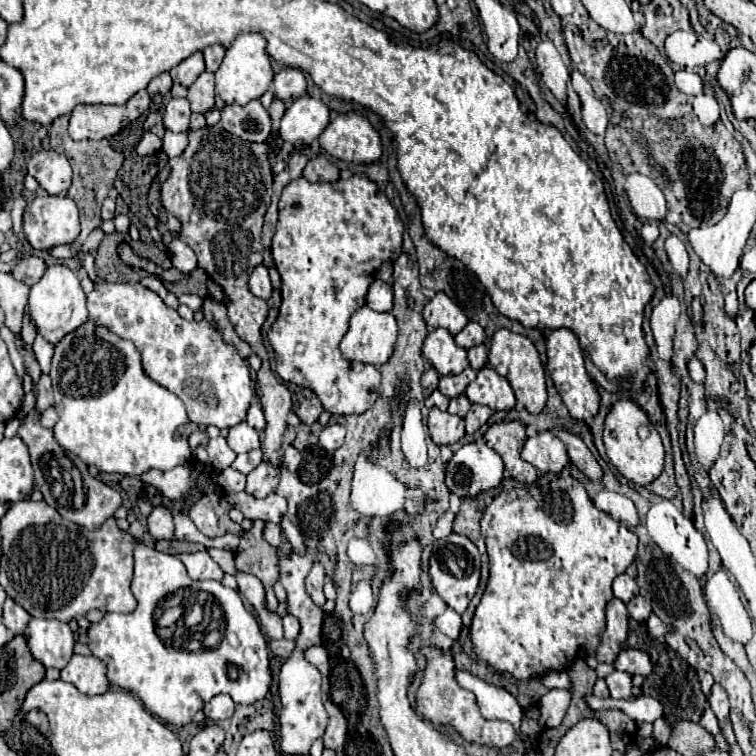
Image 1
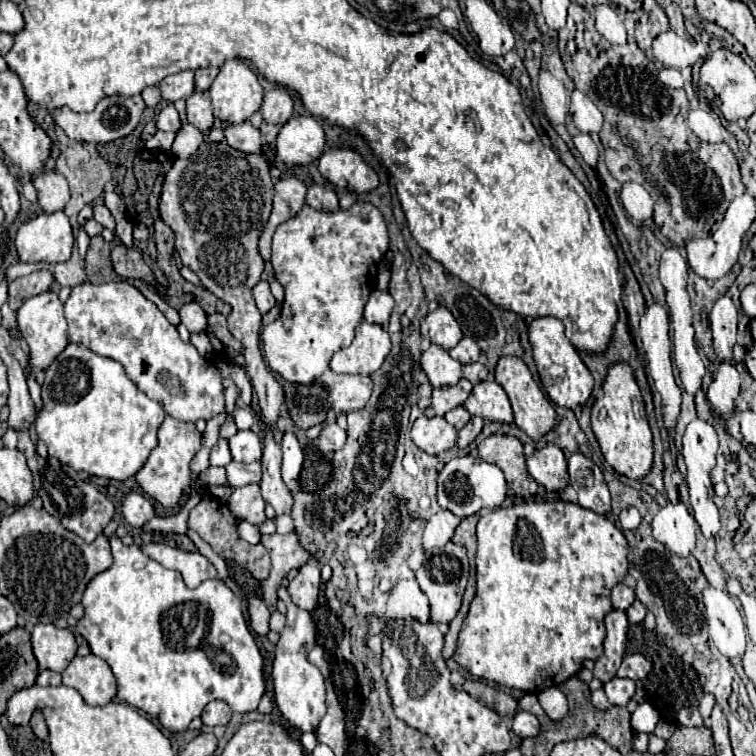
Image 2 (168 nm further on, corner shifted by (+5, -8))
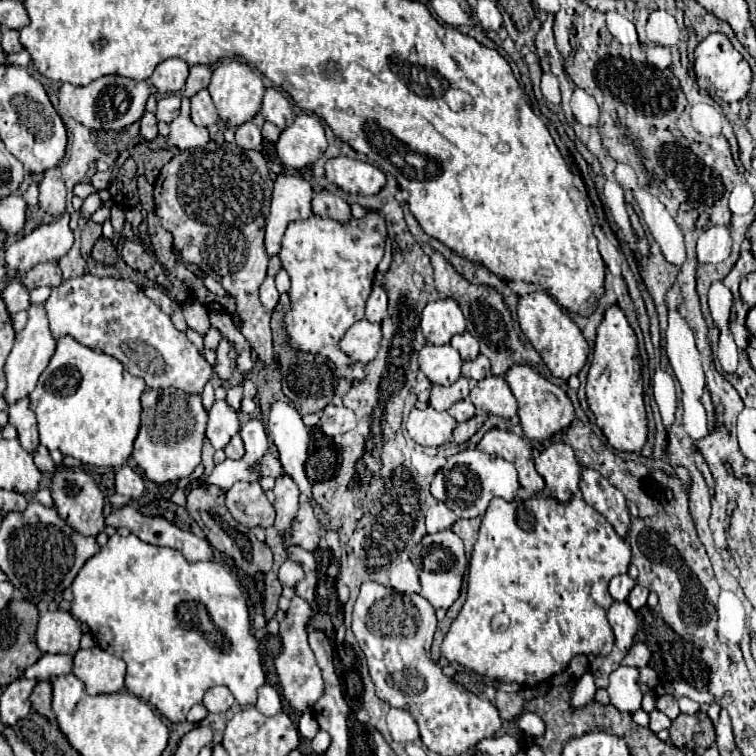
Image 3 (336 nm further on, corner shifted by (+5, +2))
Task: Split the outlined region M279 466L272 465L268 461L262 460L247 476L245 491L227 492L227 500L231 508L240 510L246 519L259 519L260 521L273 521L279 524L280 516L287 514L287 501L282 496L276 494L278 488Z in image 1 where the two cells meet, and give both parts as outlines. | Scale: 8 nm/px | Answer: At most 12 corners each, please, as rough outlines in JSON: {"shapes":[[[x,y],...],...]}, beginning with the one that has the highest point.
{"shapes":[[[262,460],[246,493],[264,498],[278,488],[279,466]],[[227,492],[231,508],[246,519],[273,521],[287,514],[287,501],[275,492],[256,498]]]}

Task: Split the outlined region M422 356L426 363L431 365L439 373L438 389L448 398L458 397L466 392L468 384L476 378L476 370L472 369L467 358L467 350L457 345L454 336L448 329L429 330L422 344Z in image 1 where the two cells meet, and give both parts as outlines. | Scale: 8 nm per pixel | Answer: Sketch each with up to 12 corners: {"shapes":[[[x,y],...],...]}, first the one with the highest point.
{"shapes":[[[448,329],[429,330],[422,356],[439,376],[470,366]],[[468,367],[456,375],[439,376],[438,389],[448,398],[466,392],[476,378]]]}

